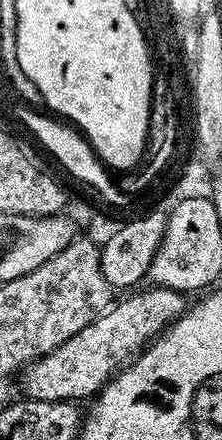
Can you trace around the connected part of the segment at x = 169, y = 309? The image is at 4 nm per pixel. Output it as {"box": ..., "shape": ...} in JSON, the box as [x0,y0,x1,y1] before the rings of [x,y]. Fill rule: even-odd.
{"box":[21,285,185,403],"shape":[[[147,285],[128,295],[131,295],[128,299],[123,299],[120,303],[118,300],[99,318],[85,325],[81,333],[73,333],[69,341],[24,367],[21,372],[22,394],[29,399],[54,403],[87,398],[90,400],[102,391],[108,381],[115,378],[120,369],[128,366],[144,347],[162,335],[185,311],[184,292],[168,287]]]}

